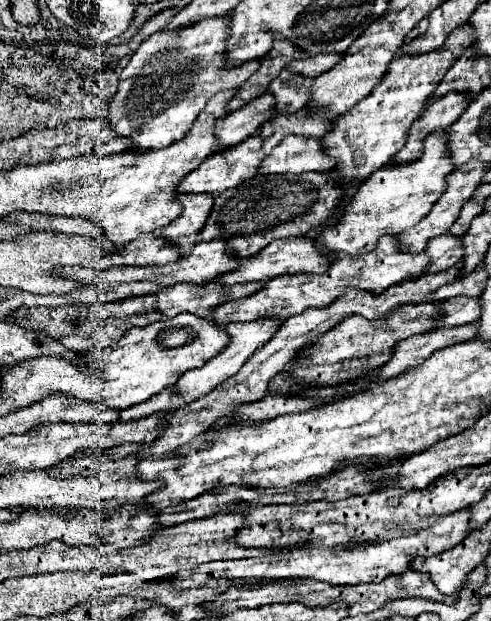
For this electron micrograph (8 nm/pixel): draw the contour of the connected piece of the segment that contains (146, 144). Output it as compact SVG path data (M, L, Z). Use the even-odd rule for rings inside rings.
M207 17L187 29L181 31L181 35L173 41L169 41L167 47L155 51L143 51L143 47L133 55L129 65L121 73L119 81L119 91L115 93L111 107L109 107L109 123L113 131L119 135L131 139L133 151L157 151L163 147L169 147L171 143L179 141L187 131L193 127L195 119L207 105L207 101L217 95L219 91L225 89L239 89L257 69L259 69L259 59L251 59L249 63L235 65L227 69L227 59L225 59L225 41L229 37L229 18L225 17Z

